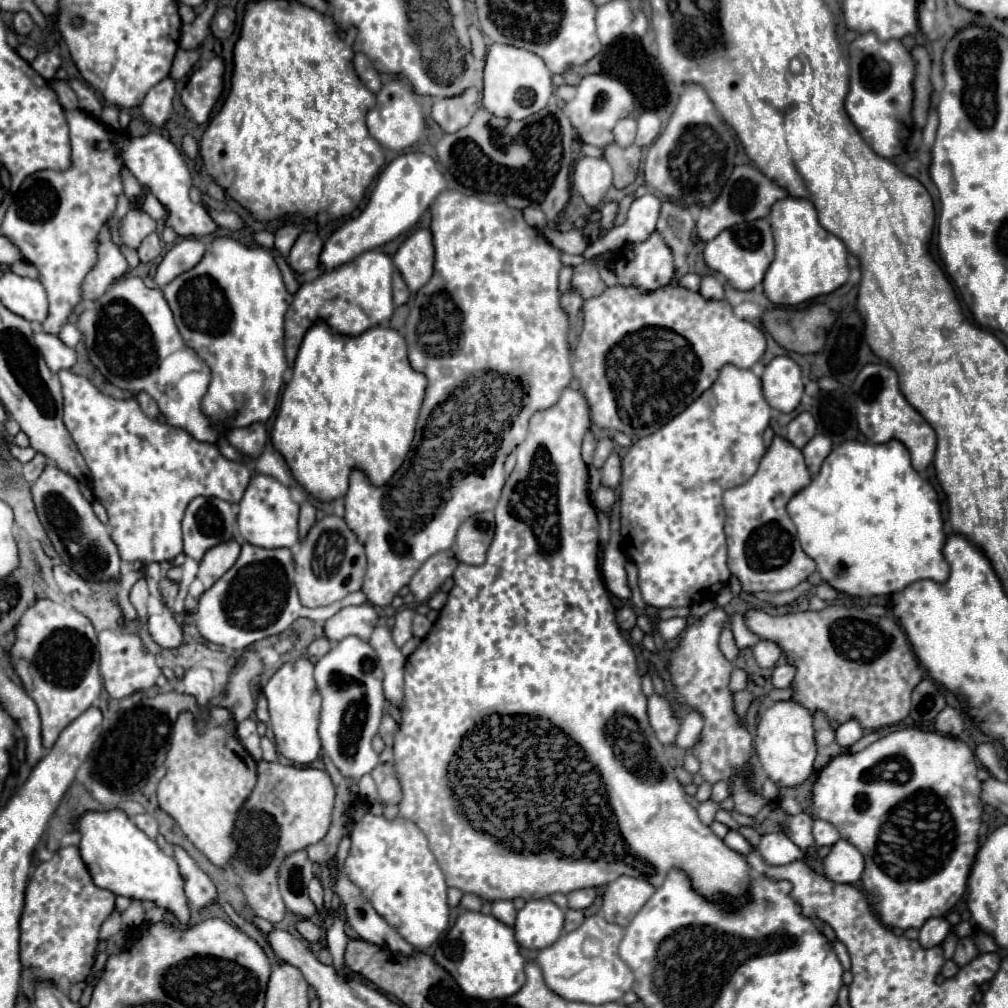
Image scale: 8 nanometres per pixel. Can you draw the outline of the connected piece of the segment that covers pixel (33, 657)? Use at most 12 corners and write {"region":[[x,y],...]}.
{"region":[[40,599],[10,659],[42,745],[102,691],[92,623]]}

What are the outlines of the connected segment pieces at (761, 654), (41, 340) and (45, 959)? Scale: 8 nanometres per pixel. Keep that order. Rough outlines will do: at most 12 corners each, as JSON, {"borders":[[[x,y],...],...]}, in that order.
{"borders":[[[760,639],[754,657],[760,667],[774,667],[782,649],[768,639]],[[40,331],[34,341],[52,371],[72,369],[76,351]],[[76,847],[36,865],[20,917],[22,995],[90,973],[116,895]]]}

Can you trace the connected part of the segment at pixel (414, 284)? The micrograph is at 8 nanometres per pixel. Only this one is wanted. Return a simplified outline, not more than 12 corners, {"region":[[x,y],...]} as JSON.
{"region":[[418,229],[392,261],[412,293],[432,277],[430,229]]}

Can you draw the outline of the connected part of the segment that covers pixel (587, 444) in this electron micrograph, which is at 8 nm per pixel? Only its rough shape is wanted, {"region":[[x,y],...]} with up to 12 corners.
{"region":[[588,431],[582,445],[582,459],[592,463],[596,437]]}

